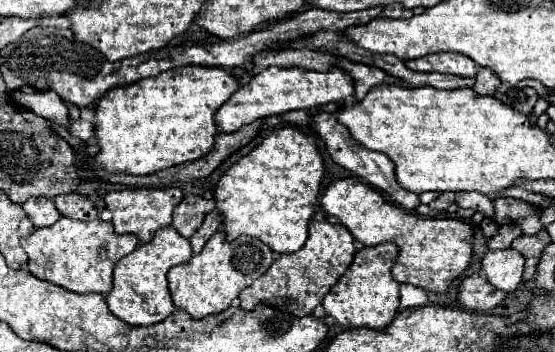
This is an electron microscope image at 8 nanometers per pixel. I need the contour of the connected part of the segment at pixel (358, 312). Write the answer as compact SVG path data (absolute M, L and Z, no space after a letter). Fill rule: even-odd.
M380 243L376 247L364 247L354 255L352 265L344 271L336 285L328 291L322 301L322 307L328 317L332 317L342 329L352 327L370 327L384 329L396 315L400 299L398 299L398 283L392 279L390 269L396 261L398 247L394 243Z

